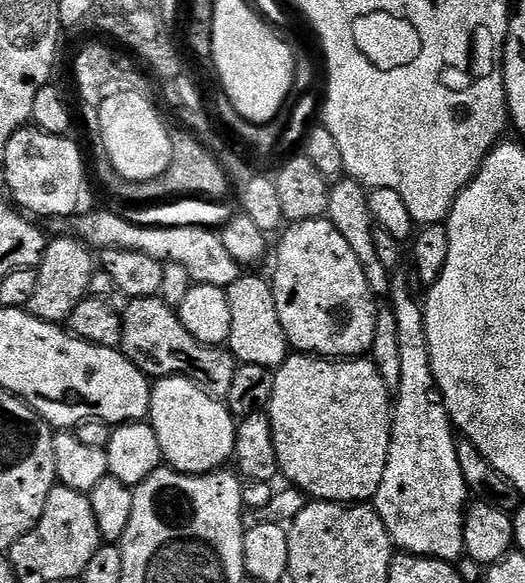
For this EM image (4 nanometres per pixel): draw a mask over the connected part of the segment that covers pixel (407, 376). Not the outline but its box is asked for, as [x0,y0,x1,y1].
[374,271,470,563]

